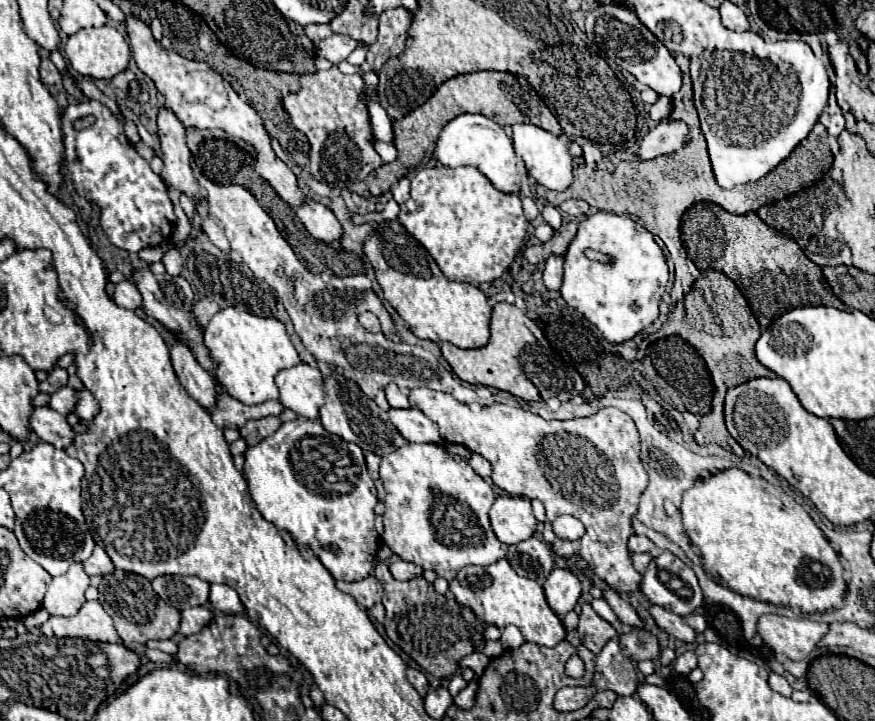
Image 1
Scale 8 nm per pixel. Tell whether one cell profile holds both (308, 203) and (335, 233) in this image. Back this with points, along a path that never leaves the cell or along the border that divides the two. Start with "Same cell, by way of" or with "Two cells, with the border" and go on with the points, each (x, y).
Same cell, by way of (319, 216)

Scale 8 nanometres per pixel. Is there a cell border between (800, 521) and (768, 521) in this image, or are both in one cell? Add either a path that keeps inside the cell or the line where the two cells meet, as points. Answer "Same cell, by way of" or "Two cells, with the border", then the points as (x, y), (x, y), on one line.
Same cell, by way of (784, 521)

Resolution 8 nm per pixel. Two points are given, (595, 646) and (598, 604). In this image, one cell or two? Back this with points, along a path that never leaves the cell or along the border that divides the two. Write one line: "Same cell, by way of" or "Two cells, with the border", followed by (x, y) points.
Two cells, with the border (590, 603), (599, 617), (612, 624)

